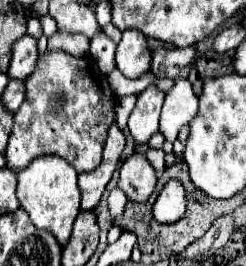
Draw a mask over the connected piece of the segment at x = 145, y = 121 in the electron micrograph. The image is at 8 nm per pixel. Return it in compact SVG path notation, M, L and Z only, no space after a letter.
M152 85L138 95L136 107L128 119L128 129L136 143L148 143L150 137L156 135L162 101L164 101L164 93Z

